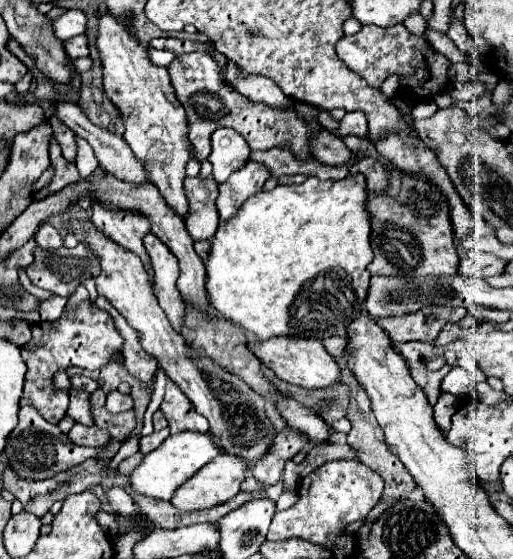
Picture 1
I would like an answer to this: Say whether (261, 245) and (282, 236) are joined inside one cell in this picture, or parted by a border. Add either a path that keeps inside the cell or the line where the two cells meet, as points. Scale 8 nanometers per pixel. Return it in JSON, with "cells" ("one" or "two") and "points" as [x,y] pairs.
{"cells":"one","points":[[273,249]]}

